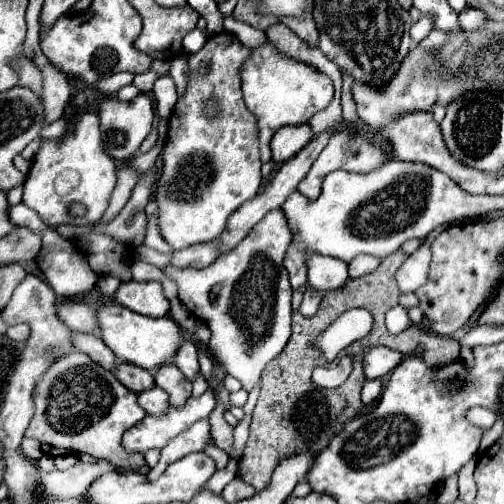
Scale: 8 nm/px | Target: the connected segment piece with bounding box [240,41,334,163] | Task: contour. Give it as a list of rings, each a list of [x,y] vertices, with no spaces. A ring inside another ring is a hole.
[[[270,41],[260,47],[254,47],[250,57],[240,67],[244,101],[248,111],[256,117],[258,123],[258,141],[260,141],[260,161],[270,161],[270,139],[284,125],[304,125],[312,115],[330,105],[334,97],[332,79],[328,79],[318,69],[294,61],[292,57],[282,55]]]

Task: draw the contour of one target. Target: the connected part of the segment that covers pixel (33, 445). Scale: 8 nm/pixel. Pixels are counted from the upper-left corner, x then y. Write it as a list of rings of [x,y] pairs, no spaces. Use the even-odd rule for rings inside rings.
[[[24,437],[21,442],[21,449],[27,457],[34,460],[39,460],[44,455],[40,443],[32,438]]]

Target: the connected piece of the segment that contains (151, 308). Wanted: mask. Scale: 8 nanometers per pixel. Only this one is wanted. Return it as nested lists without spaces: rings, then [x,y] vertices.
[[[124,281],[116,293],[114,301],[134,313],[146,317],[164,317],[168,311],[168,299],[164,297],[160,281]]]

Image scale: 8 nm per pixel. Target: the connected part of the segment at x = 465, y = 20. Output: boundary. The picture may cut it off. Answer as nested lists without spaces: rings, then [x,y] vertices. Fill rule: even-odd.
[[[464,9],[460,15],[458,15],[458,23],[464,31],[472,31],[472,29],[478,29],[482,23],[484,23],[484,15],[476,9]]]

